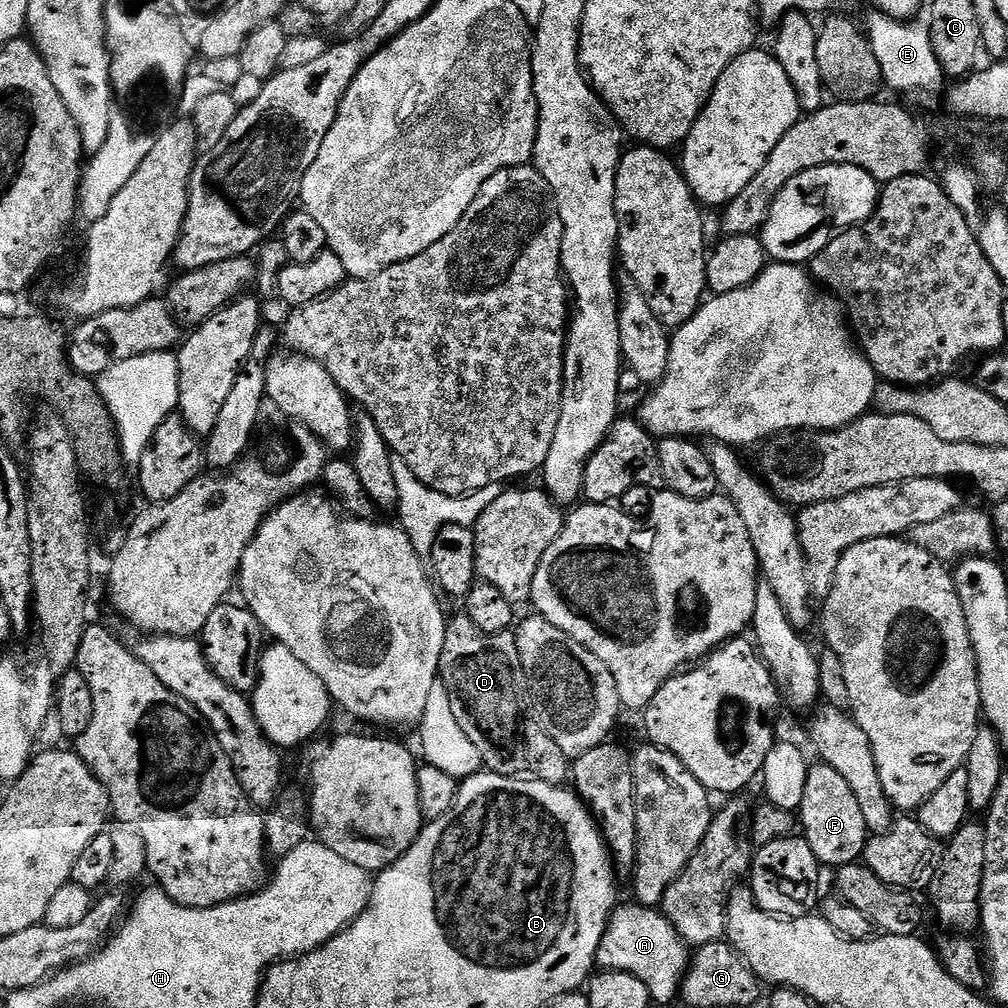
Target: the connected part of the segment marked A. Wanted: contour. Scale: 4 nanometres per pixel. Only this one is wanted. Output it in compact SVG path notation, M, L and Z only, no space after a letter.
M639 902L631 903L621 903L608 919L604 937L596 951L596 968L606 972L625 972L636 976L638 982L642 982L652 996L653 1005L668 1004L681 995L681 984L685 973L689 971L690 949L674 930L672 923L665 918L663 911Z

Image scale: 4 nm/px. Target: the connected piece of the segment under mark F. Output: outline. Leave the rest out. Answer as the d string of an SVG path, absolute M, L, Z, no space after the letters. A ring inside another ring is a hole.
M816 762L808 769L806 794L798 809L798 824L802 829L803 839L807 840L810 850L819 858L821 865L832 867L832 870L855 864L863 857L864 846L870 839L870 821L862 814L854 790L838 770L828 764ZM804 828L804 832L803 832Z

